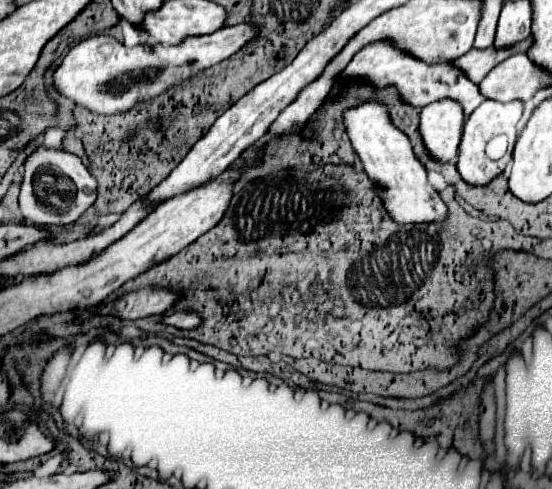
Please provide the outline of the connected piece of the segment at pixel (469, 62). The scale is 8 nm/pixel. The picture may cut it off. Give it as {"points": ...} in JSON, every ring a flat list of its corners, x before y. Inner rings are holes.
{"points":[[532,38,518,42,510,48,504,50,496,50,496,48,486,48,486,50,476,50,472,48,470,52,466,52,462,58,458,58,458,62,454,62,454,66,458,66,466,78,470,78,474,84,480,84,482,78,486,78,486,74,498,64,502,62,506,56,516,54,516,52,526,52,532,44]]}

